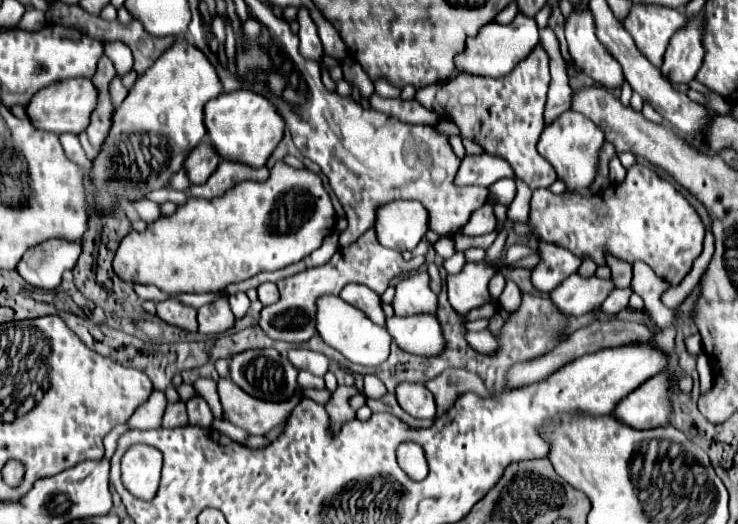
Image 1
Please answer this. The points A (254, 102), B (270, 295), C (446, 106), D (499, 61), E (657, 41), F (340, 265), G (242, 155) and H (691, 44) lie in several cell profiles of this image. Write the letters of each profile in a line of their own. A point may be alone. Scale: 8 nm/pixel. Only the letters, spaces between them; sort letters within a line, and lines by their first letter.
A G
B
C
D
E
F
H

